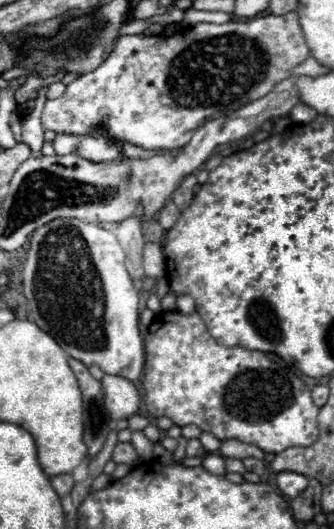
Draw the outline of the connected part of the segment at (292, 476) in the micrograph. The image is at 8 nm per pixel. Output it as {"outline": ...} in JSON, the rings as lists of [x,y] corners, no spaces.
{"outline":[[[284,471],[276,477],[276,485],[284,495],[288,495],[292,499],[292,497],[298,497],[306,489],[308,477],[300,475],[300,473],[286,473]]]}

